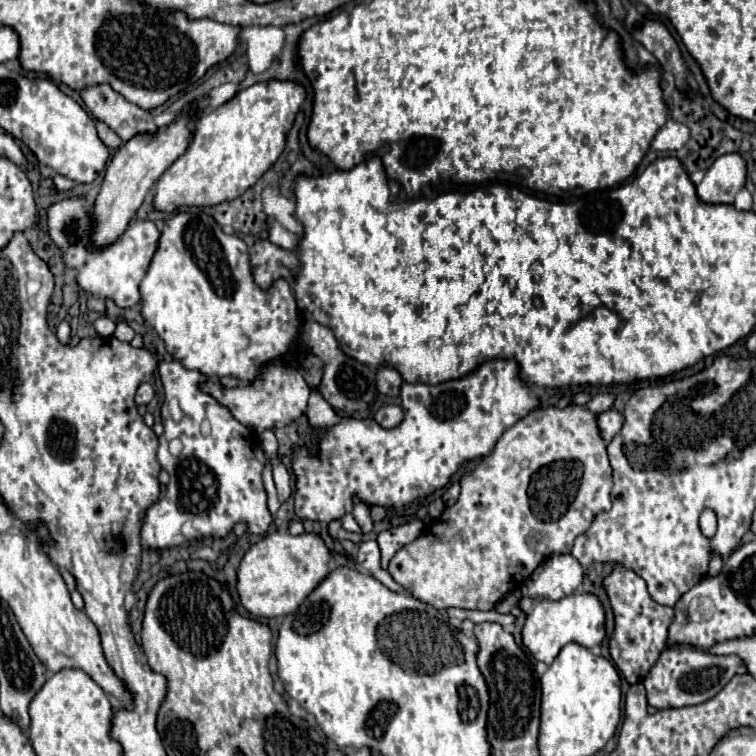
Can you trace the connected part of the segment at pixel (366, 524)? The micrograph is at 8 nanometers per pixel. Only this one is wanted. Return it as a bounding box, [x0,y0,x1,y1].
[353,503,373,533]

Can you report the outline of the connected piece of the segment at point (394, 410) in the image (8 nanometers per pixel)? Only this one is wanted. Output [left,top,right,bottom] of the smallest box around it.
[377,405,403,429]

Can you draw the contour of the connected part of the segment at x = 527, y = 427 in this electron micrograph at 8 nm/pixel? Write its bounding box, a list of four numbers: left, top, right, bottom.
[389,405,611,609]

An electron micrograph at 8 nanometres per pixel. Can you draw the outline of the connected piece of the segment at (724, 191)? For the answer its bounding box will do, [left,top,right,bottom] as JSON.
[697,153,745,205]

